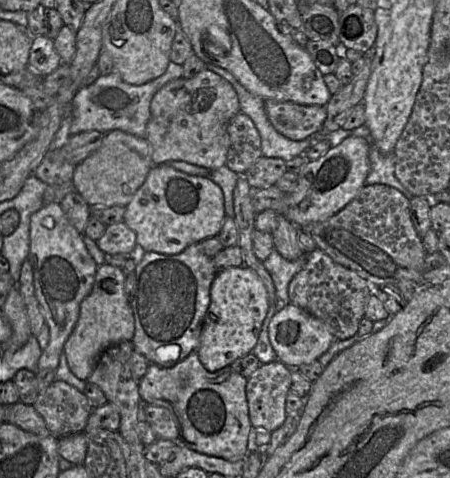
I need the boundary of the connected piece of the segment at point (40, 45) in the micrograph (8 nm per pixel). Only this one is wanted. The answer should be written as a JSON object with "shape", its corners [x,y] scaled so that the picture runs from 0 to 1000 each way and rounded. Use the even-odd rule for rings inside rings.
{"shape":[[[98,71],[71,75],[62,144],[96,163],[124,146],[133,134],[136,121],[120,100],[118,82]]]}

